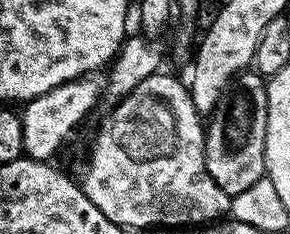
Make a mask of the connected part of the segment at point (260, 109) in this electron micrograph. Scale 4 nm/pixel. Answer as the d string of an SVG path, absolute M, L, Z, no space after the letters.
M246 69L229 84L229 90L221 96L212 115L208 116L205 127L205 160L207 173L230 197L243 193L255 181L265 175L265 142L267 141L267 89L266 80L252 69Z

